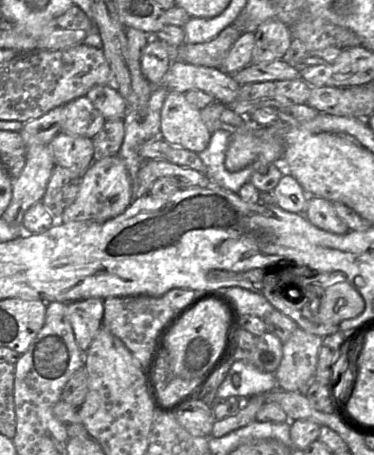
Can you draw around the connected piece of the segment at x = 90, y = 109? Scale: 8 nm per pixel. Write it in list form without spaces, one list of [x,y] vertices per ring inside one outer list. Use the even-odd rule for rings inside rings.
[[[86,95],[65,104],[64,108],[65,120],[61,132],[92,139],[106,123],[104,116]]]

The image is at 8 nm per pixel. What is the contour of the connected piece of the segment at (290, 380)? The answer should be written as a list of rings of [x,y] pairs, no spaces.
[[[297,327],[282,344],[282,358],[274,373],[278,388],[304,393],[304,388],[314,378],[322,339]]]

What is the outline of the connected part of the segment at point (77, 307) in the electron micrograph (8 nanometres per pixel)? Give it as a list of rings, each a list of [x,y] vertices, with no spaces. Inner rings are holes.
[[[88,298],[67,303],[68,318],[76,343],[84,353],[102,326],[103,303],[101,298]]]

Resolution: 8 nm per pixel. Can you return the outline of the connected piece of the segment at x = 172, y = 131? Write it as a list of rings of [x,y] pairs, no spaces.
[[[170,91],[161,109],[160,137],[173,146],[200,153],[209,145],[211,133],[202,120],[201,111],[190,104],[183,93]]]

